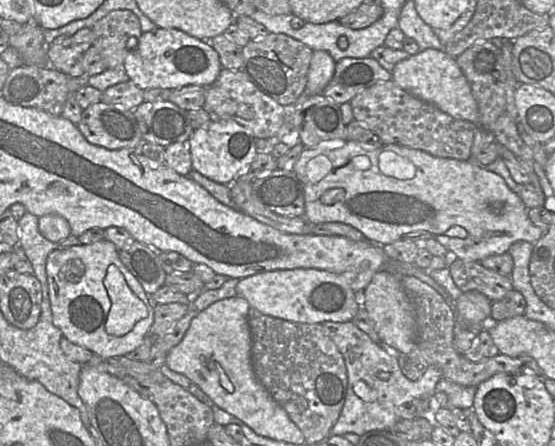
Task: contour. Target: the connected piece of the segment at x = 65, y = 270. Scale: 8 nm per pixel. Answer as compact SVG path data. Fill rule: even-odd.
M105 239L92 244L70 246L52 251L46 261L48 296L52 321L70 342L87 348L94 355L119 358L141 345L154 321L154 303L138 280L122 264L119 249Z

